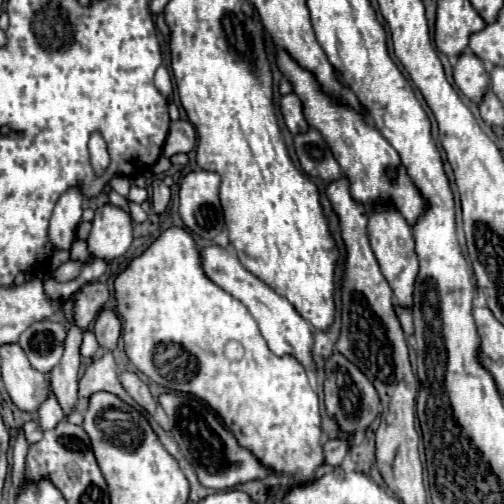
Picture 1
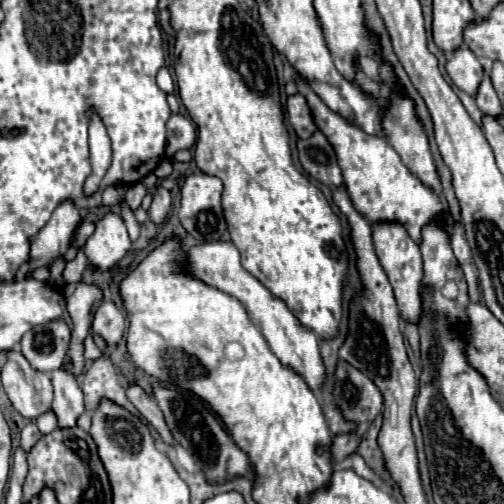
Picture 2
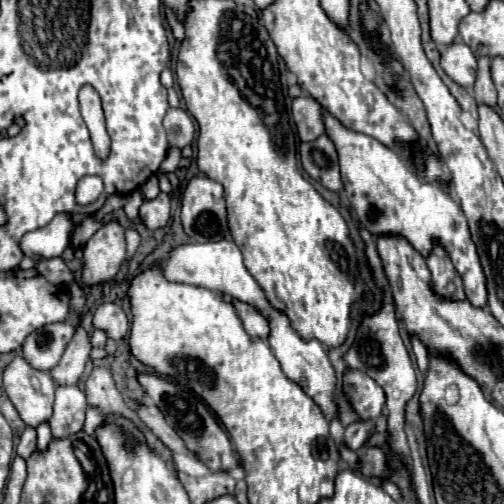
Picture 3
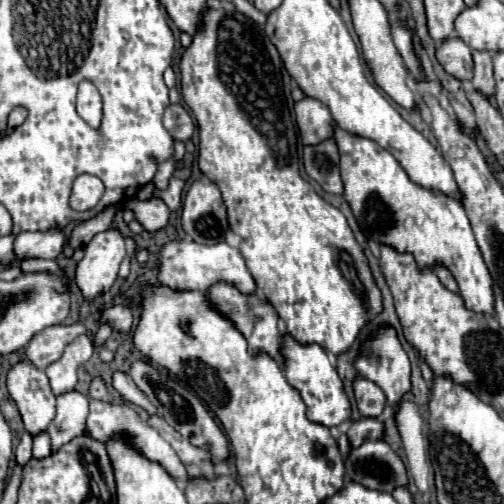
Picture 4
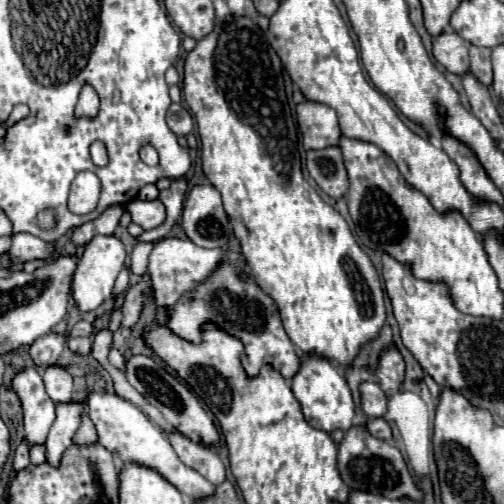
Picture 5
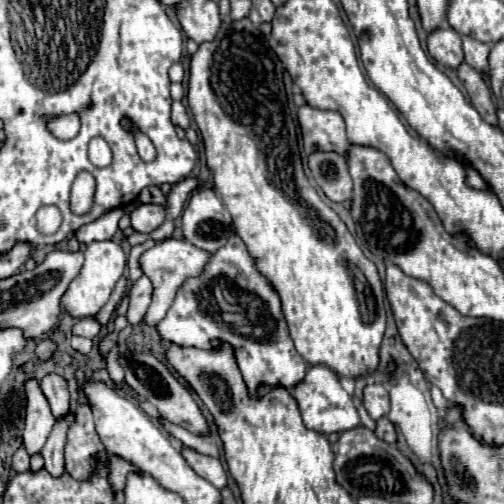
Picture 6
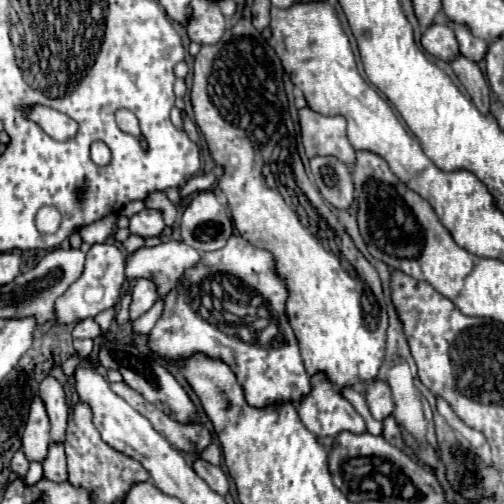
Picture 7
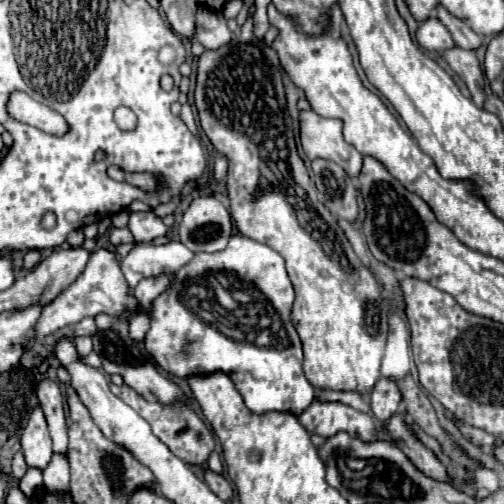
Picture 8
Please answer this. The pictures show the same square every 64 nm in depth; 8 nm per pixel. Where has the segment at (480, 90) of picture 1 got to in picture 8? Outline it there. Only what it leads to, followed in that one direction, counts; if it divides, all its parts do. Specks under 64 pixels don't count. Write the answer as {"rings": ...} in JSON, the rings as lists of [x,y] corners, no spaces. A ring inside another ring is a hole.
{"rings":[[[428,18],[418,28],[416,38],[418,38],[418,44],[430,52],[444,52],[454,48],[452,34],[448,32],[448,28],[444,28],[444,24],[440,24],[438,18]]]}

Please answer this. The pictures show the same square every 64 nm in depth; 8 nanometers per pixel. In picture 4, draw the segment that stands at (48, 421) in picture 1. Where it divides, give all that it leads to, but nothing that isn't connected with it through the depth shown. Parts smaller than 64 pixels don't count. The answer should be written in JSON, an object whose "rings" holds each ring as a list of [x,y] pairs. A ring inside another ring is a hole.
{"rings":[[[38,432],[34,436],[34,458],[44,458],[50,456],[50,436],[48,432]]]}

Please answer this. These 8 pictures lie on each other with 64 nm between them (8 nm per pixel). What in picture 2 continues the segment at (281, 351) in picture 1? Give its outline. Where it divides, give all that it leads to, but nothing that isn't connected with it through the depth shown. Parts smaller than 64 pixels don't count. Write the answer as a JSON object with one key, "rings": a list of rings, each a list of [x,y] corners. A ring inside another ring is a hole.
{"rings":[[[206,242],[206,244],[194,246],[188,250],[188,264],[190,264],[190,272],[196,278],[234,296],[242,304],[248,304],[248,308],[246,308],[248,314],[258,324],[270,350],[278,356],[278,360],[282,364],[296,368],[296,372],[300,372],[300,376],[304,376],[304,380],[308,382],[308,386],[312,390],[324,382],[326,370],[324,370],[324,362],[320,358],[318,336],[310,328],[306,328],[298,322],[298,318],[292,314],[292,310],[286,306],[284,300],[272,296],[270,290],[260,280],[256,280],[248,270],[242,268],[240,254],[232,242]]]}

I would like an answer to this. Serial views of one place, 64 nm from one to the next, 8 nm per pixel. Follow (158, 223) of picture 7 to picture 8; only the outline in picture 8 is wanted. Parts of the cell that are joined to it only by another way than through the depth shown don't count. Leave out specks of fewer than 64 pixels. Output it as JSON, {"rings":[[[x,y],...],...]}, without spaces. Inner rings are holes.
{"rings":[[[132,212],[128,228],[136,242],[150,242],[158,236],[168,234],[168,228],[154,212]]]}

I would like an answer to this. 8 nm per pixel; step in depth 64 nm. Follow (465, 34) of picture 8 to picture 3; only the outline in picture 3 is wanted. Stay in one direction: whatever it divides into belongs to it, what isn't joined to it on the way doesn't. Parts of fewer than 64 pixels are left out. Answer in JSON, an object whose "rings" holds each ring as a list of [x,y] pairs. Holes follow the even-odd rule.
{"rings":[[[488,56],[478,58],[478,78],[474,84],[474,98],[478,104],[490,106],[490,108],[496,106],[496,88],[490,78],[490,58]]]}

